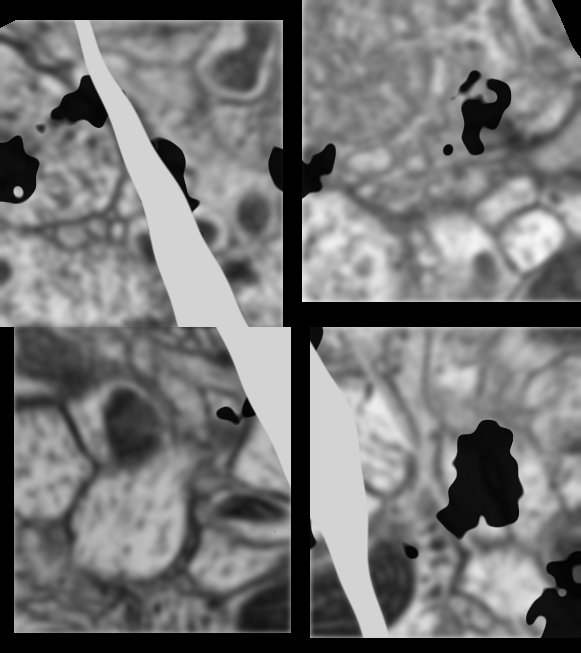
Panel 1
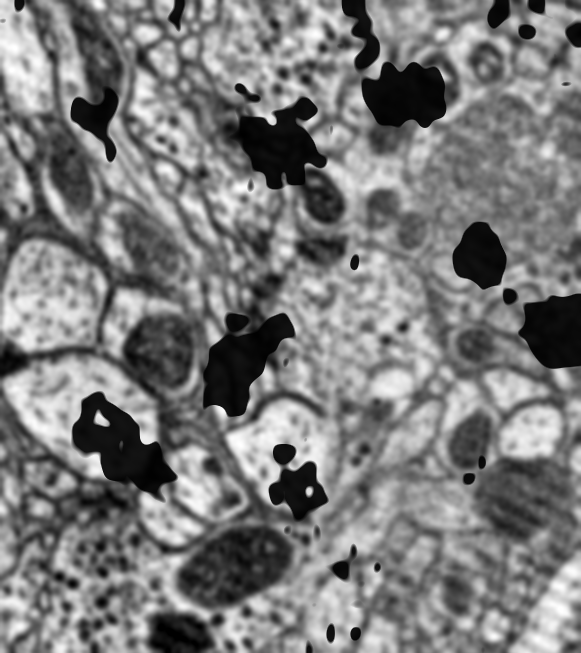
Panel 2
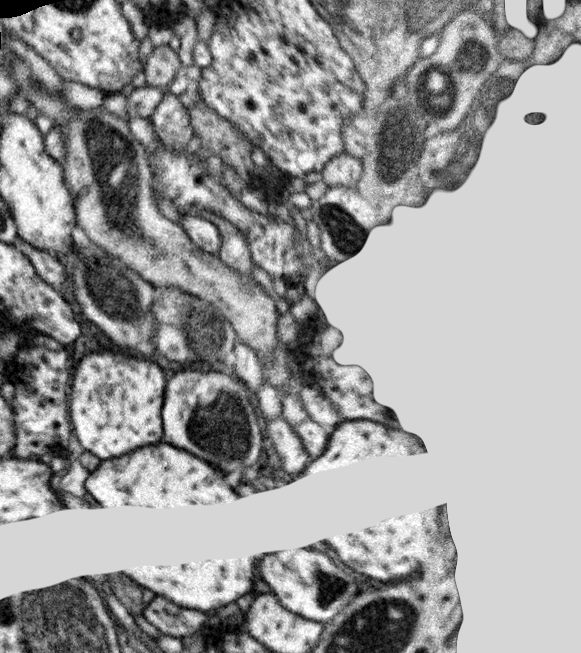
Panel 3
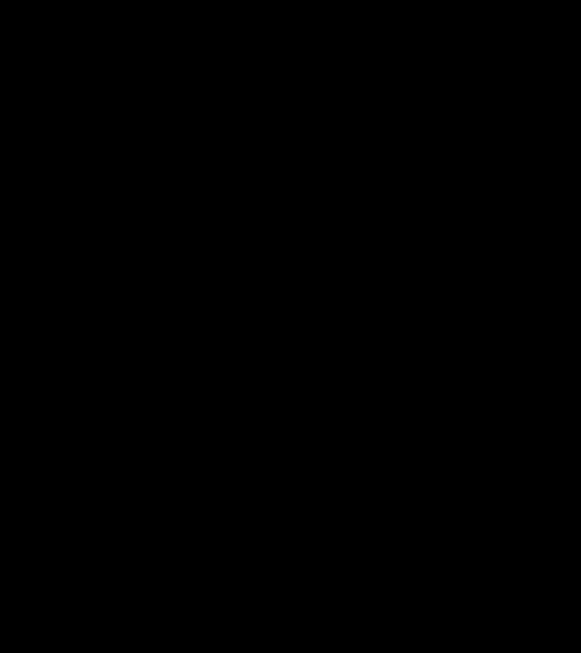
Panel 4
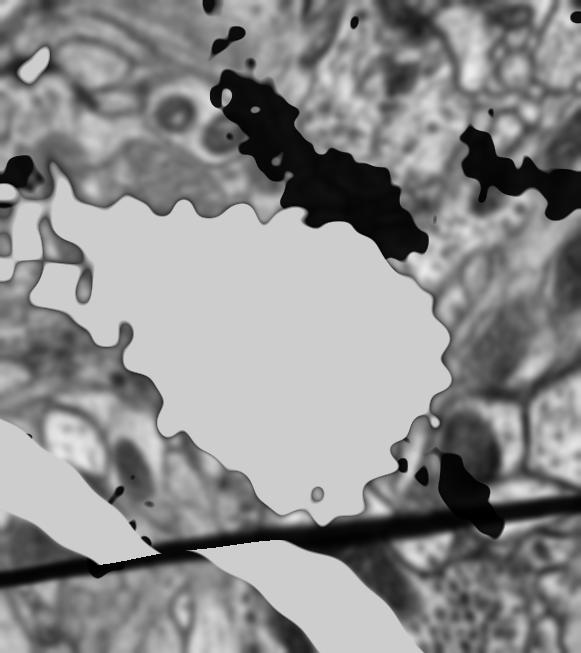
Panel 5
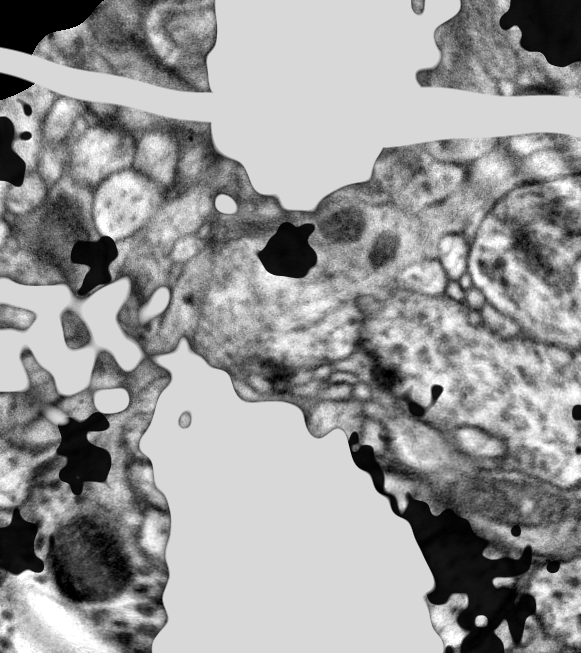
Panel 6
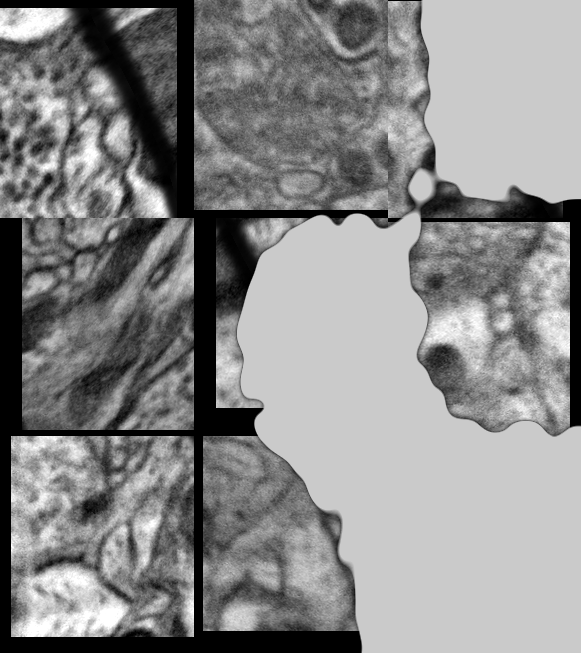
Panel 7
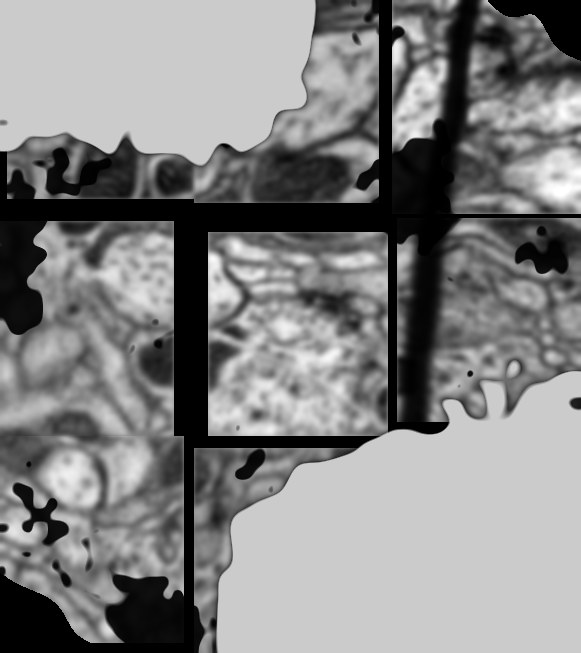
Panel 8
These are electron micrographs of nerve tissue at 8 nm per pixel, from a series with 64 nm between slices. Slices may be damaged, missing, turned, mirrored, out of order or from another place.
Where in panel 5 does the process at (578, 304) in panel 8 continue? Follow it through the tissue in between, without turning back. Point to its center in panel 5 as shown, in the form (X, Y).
(515, 68)

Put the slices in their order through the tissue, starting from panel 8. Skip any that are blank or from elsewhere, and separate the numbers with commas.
8, 3, 2, 5, 7, 1, 6

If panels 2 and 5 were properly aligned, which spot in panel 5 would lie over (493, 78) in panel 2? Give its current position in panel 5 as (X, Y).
(164, 124)

